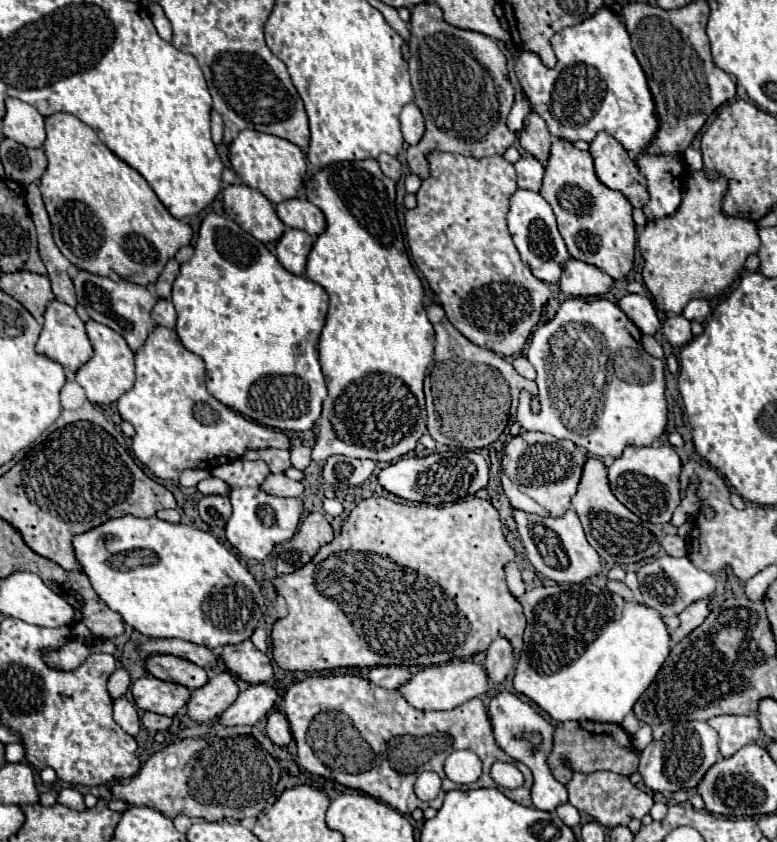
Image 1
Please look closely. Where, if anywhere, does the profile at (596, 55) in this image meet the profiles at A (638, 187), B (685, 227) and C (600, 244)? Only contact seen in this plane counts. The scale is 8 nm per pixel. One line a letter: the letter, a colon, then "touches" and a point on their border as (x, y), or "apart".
A: touches (629, 159)
B: touches (678, 205)
C: touches (563, 138)

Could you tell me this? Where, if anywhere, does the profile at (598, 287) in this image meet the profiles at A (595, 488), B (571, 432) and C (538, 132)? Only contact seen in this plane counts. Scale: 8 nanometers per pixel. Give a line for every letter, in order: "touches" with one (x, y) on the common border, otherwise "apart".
A: apart
B: touches (585, 297)
C: apart

